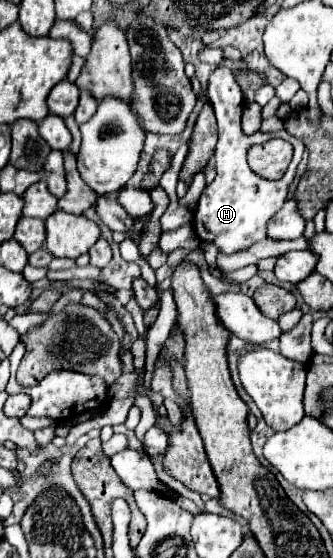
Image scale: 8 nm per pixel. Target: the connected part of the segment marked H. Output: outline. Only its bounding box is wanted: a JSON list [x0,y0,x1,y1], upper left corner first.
[194,68,304,254]

